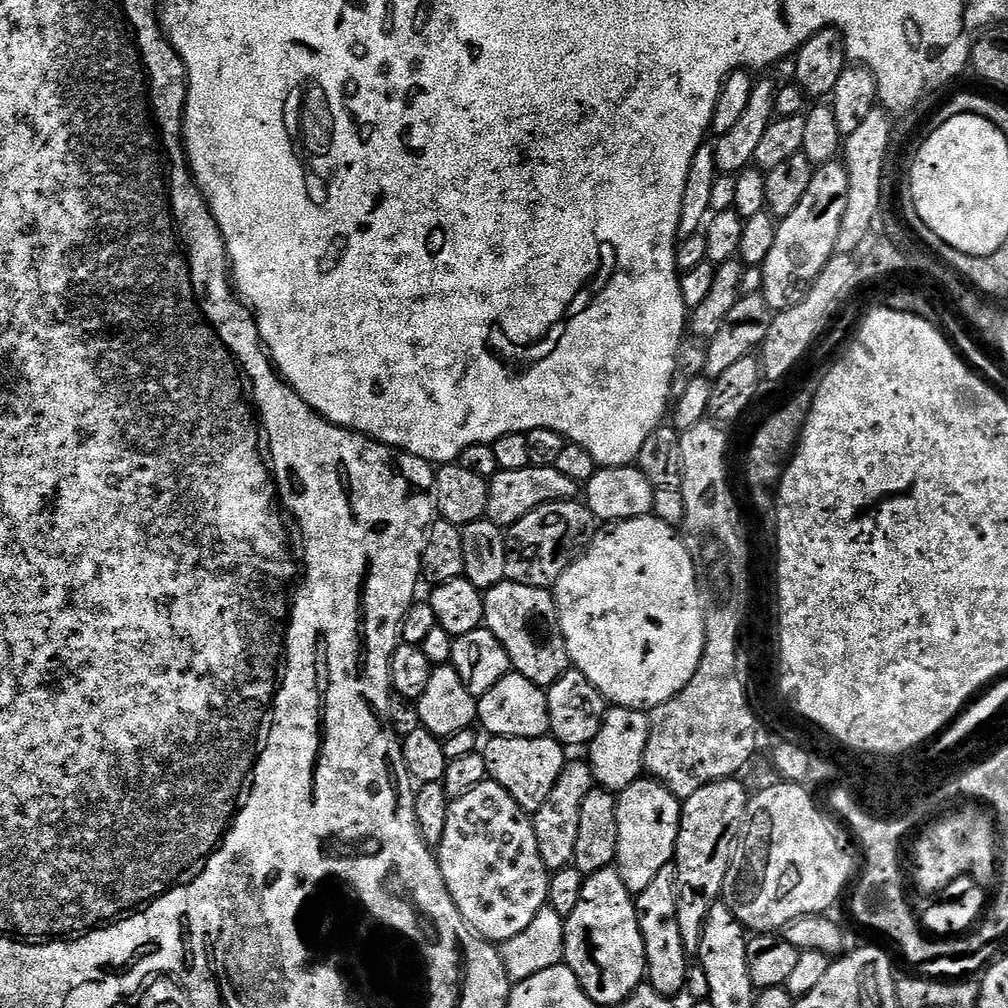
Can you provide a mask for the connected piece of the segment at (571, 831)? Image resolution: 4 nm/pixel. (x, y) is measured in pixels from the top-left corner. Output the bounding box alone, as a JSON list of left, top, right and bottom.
[532,759,594,873]

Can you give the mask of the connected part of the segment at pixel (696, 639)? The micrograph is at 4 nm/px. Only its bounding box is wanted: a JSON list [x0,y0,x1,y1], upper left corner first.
[554,516,704,710]

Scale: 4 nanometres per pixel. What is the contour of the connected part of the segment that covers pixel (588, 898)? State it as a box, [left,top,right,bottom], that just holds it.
[564,867,645,1006]

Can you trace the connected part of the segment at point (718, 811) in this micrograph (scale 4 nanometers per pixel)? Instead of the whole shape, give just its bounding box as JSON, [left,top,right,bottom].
[674,778,750,954]

